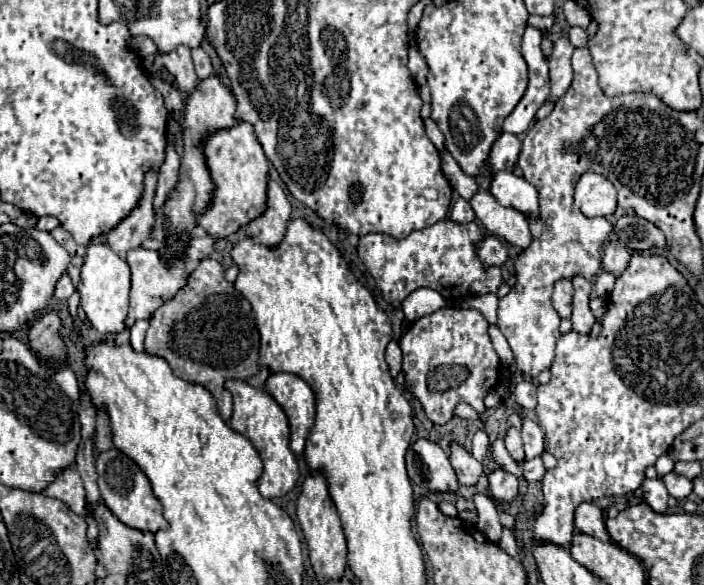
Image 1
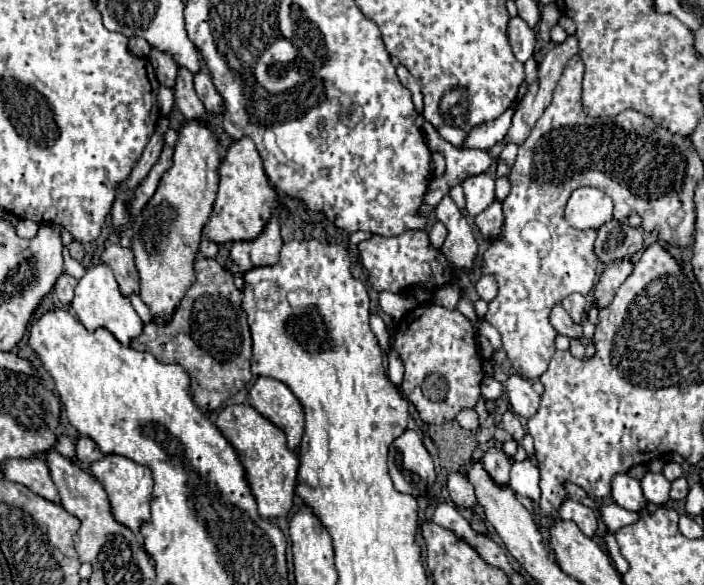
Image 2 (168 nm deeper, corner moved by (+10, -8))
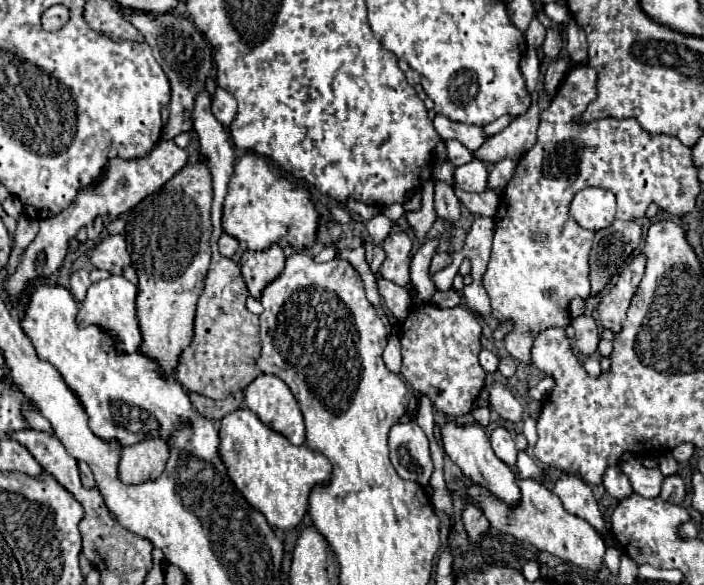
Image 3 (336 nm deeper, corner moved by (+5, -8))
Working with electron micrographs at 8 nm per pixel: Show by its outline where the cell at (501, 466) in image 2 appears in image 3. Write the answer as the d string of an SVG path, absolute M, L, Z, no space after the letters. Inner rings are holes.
M495 427L491 433L491 445L495 455L507 463L507 465L515 465L517 459L517 449L515 449L515 441L513 441L513 433L505 427Z

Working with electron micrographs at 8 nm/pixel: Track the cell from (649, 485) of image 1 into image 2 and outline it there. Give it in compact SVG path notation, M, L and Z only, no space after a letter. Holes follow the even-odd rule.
M614 475L612 479L612 499L616 505L640 513L646 507L646 499L642 495L642 485L638 479L630 475Z

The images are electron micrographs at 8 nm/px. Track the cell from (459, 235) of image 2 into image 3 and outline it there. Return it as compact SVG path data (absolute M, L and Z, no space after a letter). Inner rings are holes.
M435 181L435 211L437 217L451 221L451 219L459 219L459 199L453 191L453 187L449 183L443 181Z

